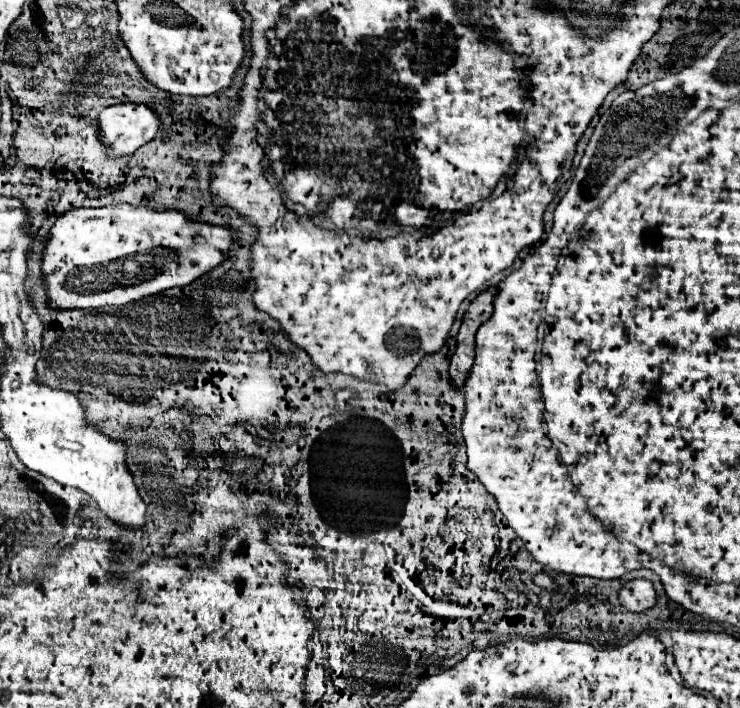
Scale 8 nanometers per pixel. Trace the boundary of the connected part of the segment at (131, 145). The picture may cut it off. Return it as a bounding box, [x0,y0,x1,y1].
[96,104,162,158]

